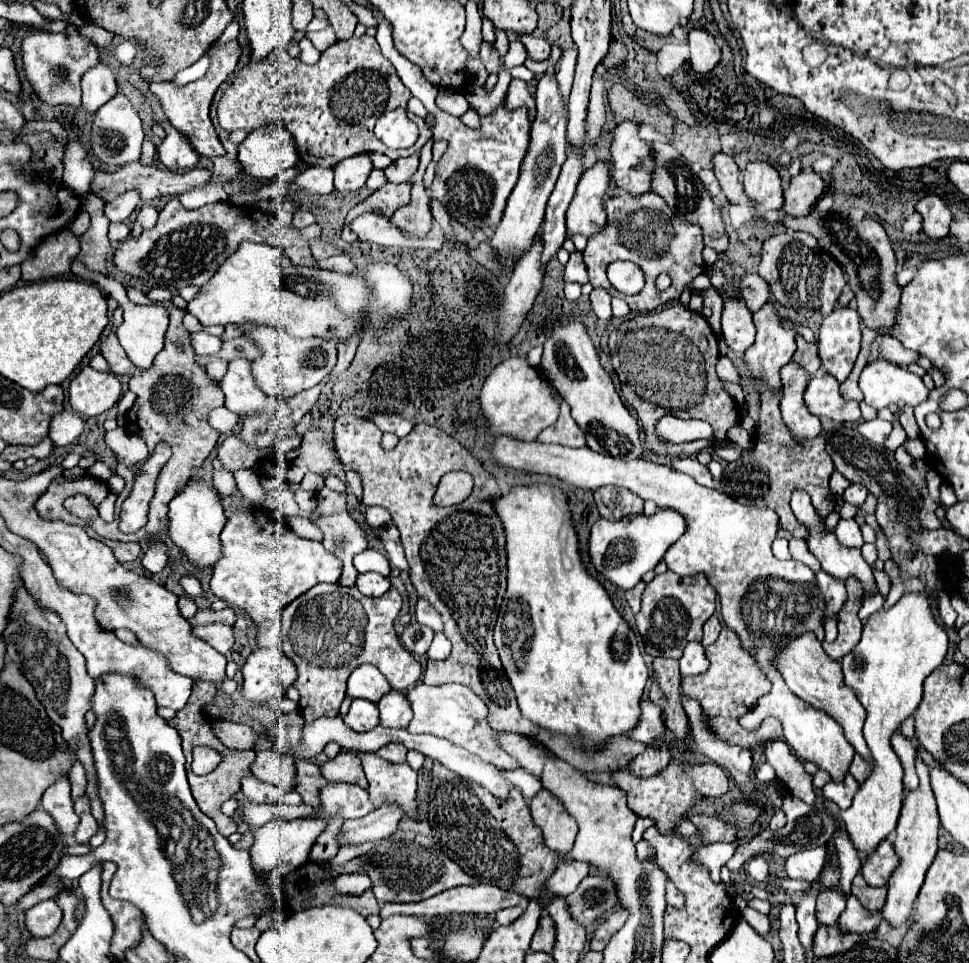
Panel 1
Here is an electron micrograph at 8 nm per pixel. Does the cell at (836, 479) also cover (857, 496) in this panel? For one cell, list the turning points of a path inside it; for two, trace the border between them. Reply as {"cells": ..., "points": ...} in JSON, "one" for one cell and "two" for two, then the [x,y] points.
{"cells":"two","points":[[842,500],[845,490],[852,483]]}

